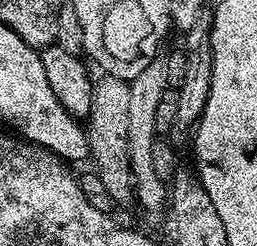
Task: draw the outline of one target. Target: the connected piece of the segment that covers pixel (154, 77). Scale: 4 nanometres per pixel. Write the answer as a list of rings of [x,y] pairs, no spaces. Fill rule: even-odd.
[[[156,59],[129,82],[129,163],[131,164],[131,175],[133,178],[133,197],[140,201],[149,212],[155,213],[159,208],[166,206],[169,201],[168,186],[153,171],[153,143],[157,140],[155,125],[160,124],[157,115],[157,103],[161,95],[167,89],[165,83],[165,71],[162,60]]]

